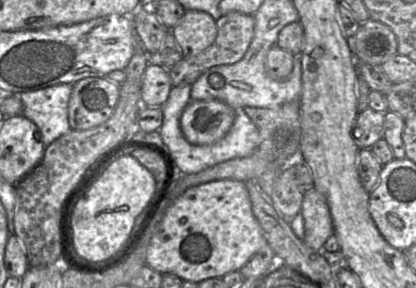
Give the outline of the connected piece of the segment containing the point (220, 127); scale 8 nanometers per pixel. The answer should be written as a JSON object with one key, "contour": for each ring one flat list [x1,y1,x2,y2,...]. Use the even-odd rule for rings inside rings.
{"contour":[[197,100,183,110,182,134,194,145,210,145,222,139,231,129,235,110,219,100]]}

